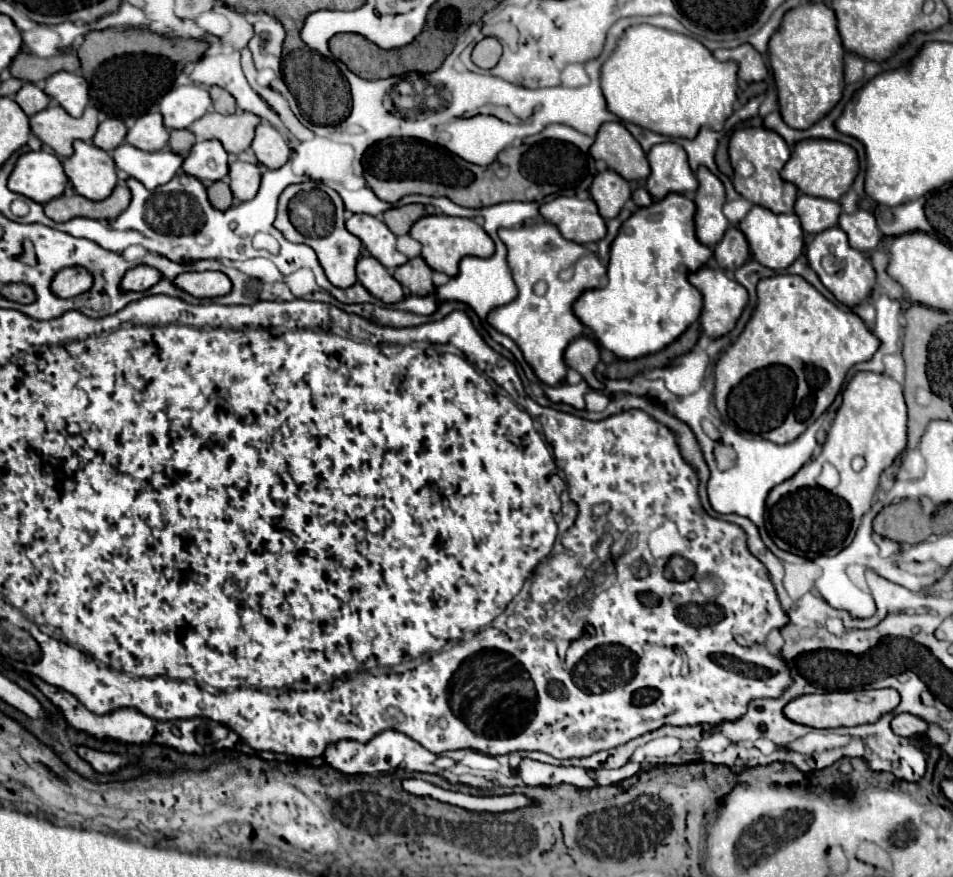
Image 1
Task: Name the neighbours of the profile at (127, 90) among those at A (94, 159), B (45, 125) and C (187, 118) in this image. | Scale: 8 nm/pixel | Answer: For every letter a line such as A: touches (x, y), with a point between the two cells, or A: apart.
A: apart
B: touches (96, 108)
C: touches (162, 96)

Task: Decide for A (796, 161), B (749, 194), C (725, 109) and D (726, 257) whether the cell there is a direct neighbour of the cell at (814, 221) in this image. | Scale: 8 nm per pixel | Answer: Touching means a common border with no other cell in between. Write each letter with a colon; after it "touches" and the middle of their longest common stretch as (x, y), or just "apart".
A: touches (818, 197)
B: touches (794, 203)
C: apart
D: apart

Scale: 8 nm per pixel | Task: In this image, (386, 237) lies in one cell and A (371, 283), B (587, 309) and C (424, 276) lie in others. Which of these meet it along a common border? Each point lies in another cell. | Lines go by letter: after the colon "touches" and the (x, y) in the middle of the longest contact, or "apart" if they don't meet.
A: touches (378, 261)
B: apart
C: touches (400, 265)

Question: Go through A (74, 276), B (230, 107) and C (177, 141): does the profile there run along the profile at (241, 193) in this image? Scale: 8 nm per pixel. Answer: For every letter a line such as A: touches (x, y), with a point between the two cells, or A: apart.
A: apart
B: apart
C: apart

